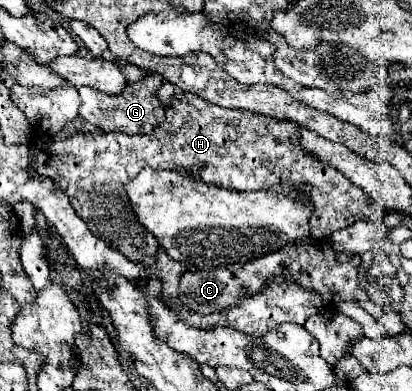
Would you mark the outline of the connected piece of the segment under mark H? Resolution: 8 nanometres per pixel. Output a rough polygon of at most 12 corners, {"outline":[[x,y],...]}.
{"outline":[[176,92],[150,136],[30,144],[128,260],[160,248],[124,196],[146,166],[234,190],[310,182],[312,238],[386,210],[298,122]]}

